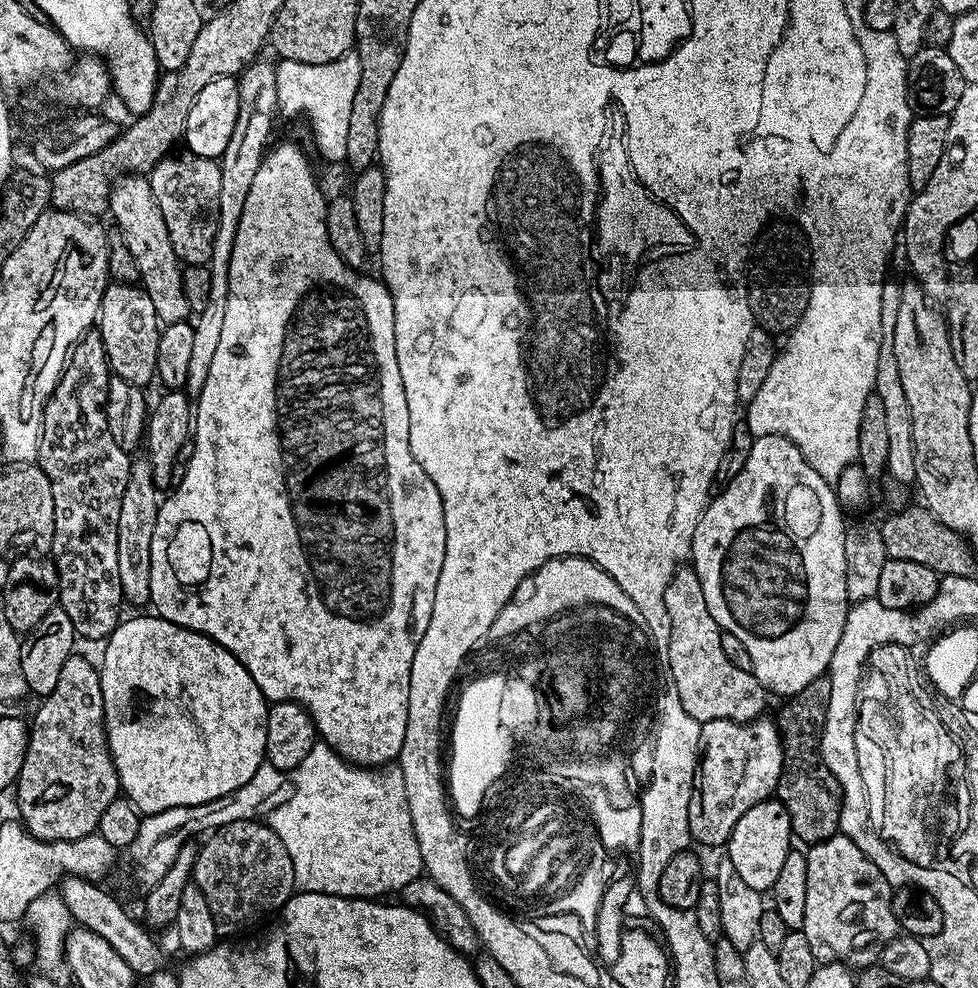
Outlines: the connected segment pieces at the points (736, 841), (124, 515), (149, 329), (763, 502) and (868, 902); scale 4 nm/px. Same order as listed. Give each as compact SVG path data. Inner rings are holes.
M769 798L750 806L750 810L738 818L738 826L734 826L726 845L726 858L734 870L738 870L746 886L754 886L754 890L764 894L774 886L782 865L786 863L786 854L793 851L793 848L790 814L779 800Z
M147 458L133 459L126 490L122 490L122 510L118 510L118 582L122 582L122 594L129 605L147 605L150 601L150 542L154 542L154 526L158 522L161 503L162 496L154 482L150 462Z
M109 283L100 299L98 331L111 375L118 380L125 380L142 389L156 380L156 363L158 362L158 338L162 321L150 302L150 294L136 284Z
M757 436L753 439L750 458L746 458L746 466L738 470L733 480L723 485L725 488L715 493L709 499L708 507L704 509L702 518L694 530L692 539L692 555L690 566L698 574L698 582L702 584L702 595L706 598L706 606L720 627L721 632L735 634L746 646L752 663L751 673L758 678L758 682L769 693L777 692L780 698L787 698L798 694L798 690L810 686L814 678L825 675L828 663L834 658L834 650L838 646L838 638L842 638L842 630L846 626L850 601L846 594L846 546L844 545L844 529L846 516L841 511L833 485L806 462L806 458L798 450L794 442L785 436Z
M843 834L811 845L806 852L806 918L802 931L810 942L810 950L814 950L814 958L825 964L839 962L852 970L873 967L885 946L901 931L892 909L893 891L893 885L888 883L882 870L878 870L878 866L874 866L874 862L870 862L870 858L866 858L866 854Z

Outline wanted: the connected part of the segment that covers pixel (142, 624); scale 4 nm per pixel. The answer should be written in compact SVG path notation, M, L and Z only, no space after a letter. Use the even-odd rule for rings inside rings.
M155 614L136 616L133 620L121 619L103 648L104 664L99 665L99 670L108 749L118 770L123 795L132 801L135 808L140 809L143 804L146 806L150 804L151 814L158 812L158 806L166 806L166 810L178 806L198 806L217 800L220 796L229 796L231 792L246 786L250 778L254 778L254 774L266 760L264 755L266 718L270 704L264 699L262 690L258 690L258 682L254 682L246 666L242 666L242 662L238 662L238 658L234 658L230 650L226 650L201 632L183 628ZM134 686L136 690L142 688L148 694L154 694L154 690L164 692L164 696L160 698L162 704L174 706L170 710L170 720L166 716L156 714L156 718L148 720L146 732L136 732L136 724L130 722L132 716L128 710L128 702L132 696L130 692L134 692L132 690ZM126 718L130 726L120 726L120 722L124 722ZM210 742L212 742L212 790L208 790L208 782L204 780L206 770L200 762L200 754L202 750L210 750Z

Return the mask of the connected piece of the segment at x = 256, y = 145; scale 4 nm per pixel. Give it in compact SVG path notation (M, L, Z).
M264 58L257 59L248 65L238 77L240 81L240 109L238 122L234 122L234 134L230 134L230 142L220 155L220 177L222 186L218 189L218 230L215 231L214 249L208 263L211 272L210 295L204 310L195 317L194 341L192 357L189 359L189 373L184 390L189 397L197 398L202 386L209 377L211 359L218 347L218 338L222 336L222 327L226 318L226 304L229 302L229 266L233 253L234 235L237 233L238 220L242 218L242 210L246 207L246 198L250 195L250 185L254 182L254 174L258 174L258 166L264 161L270 144L268 138L272 134L272 123L278 120L276 106L276 69Z

